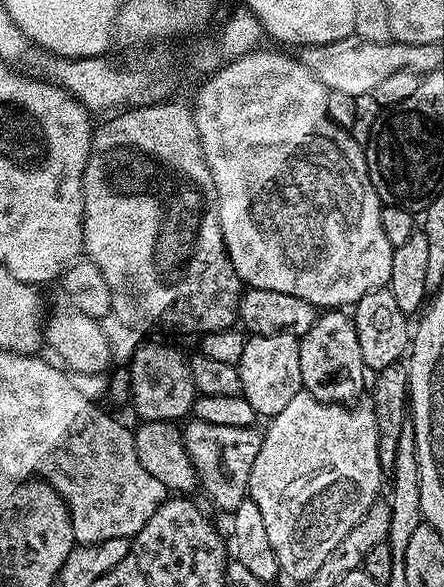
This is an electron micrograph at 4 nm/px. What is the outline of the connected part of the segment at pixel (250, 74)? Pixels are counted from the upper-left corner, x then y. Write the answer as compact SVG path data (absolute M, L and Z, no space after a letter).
M257 48L251 54L242 56L233 62L227 62L220 70L214 74L207 75L203 79L204 82L200 86L200 91L196 94L196 102L191 103L192 115L194 116L194 124L198 124L198 136L202 140L202 152L206 156L206 164L210 164L210 176L214 176L214 188L216 189L216 199L218 200L218 224L222 224L222 240L226 252L230 256L230 260L234 264L234 272L238 272L241 283L248 288L266 288L274 292L287 292L290 296L302 296L302 300L306 300L311 306L317 308L352 308L358 300L362 300L362 296L366 296L366 292L374 292L387 287L390 280L390 264L392 263L392 251L394 247L390 244L390 240L386 240L386 232L382 232L382 212L380 197L374 188L374 184L370 180L370 172L368 171L368 161L364 158L365 147L359 142L352 139L351 133L347 129L344 130L336 122L328 119L328 98L330 99L330 91L324 87L322 80L318 80L318 76L314 76L314 72L310 72L310 68L306 68L300 63L299 57L290 55L288 52L276 50L264 50L265 48Z

